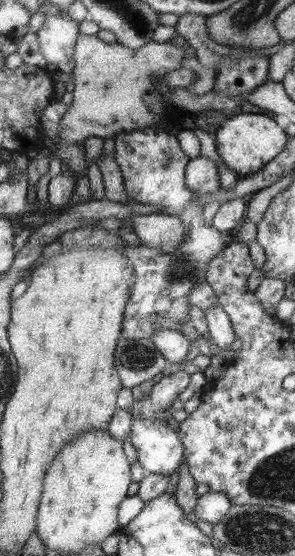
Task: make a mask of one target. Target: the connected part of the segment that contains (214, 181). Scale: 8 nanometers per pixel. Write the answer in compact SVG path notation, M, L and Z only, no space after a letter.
M200 155L188 164L187 185L197 195L218 192L221 186L217 173L217 164Z

